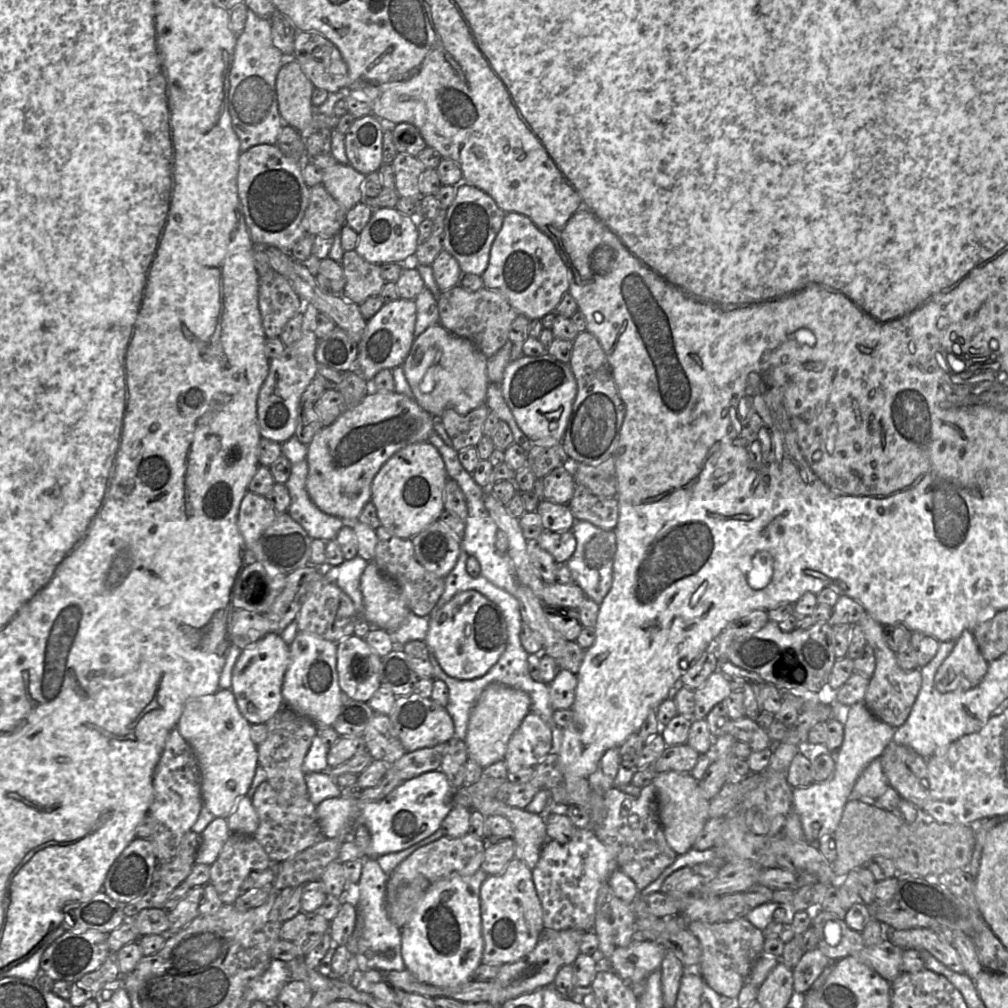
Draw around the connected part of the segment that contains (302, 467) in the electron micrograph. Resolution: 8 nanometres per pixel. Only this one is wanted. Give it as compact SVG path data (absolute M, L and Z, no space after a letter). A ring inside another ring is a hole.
M304 459L292 466L285 483L290 494L288 514L302 526L312 539L329 541L335 539L343 527L343 519L321 511L310 499L306 489L308 463Z

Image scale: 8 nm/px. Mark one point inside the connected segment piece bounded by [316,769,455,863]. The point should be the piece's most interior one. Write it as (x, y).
(413, 811)

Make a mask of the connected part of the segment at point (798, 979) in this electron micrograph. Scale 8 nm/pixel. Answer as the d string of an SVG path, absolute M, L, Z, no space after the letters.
M818 947L806 951L793 969L794 992L804 995L830 962Z

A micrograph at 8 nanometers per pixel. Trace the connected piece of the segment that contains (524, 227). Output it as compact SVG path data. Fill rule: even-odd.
M516 212L505 214L502 227L490 249L488 266L481 277L484 287L503 294L519 314L530 320L540 320L545 315L555 312L562 297L569 290L569 270L553 240L531 219Z

